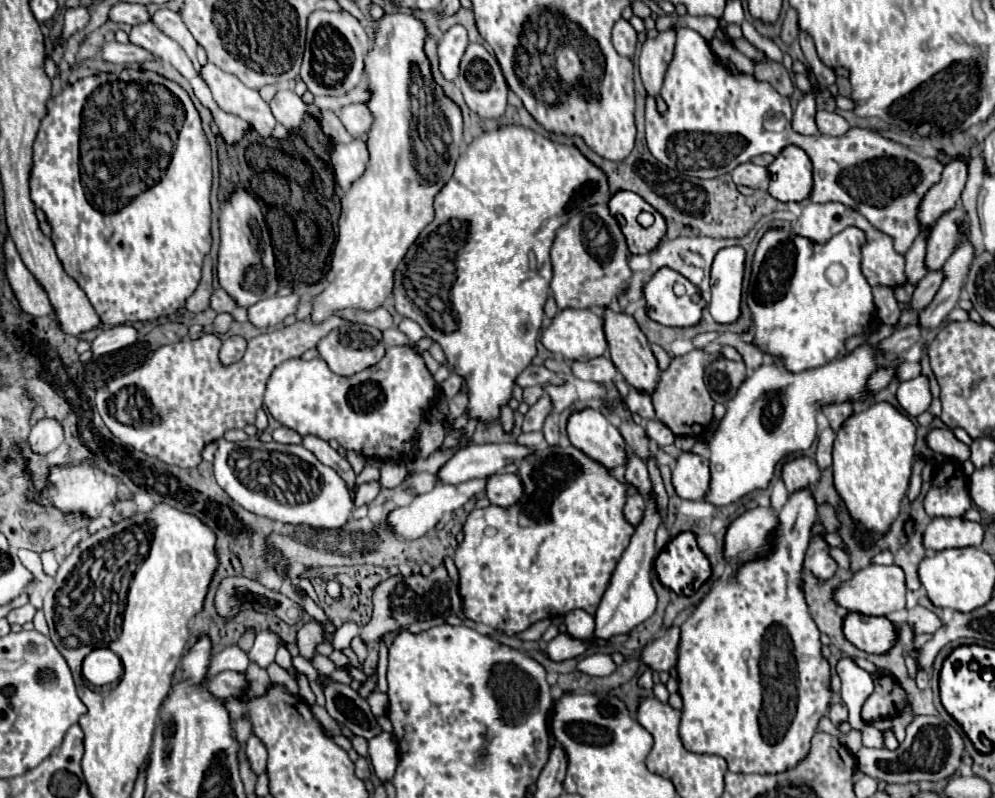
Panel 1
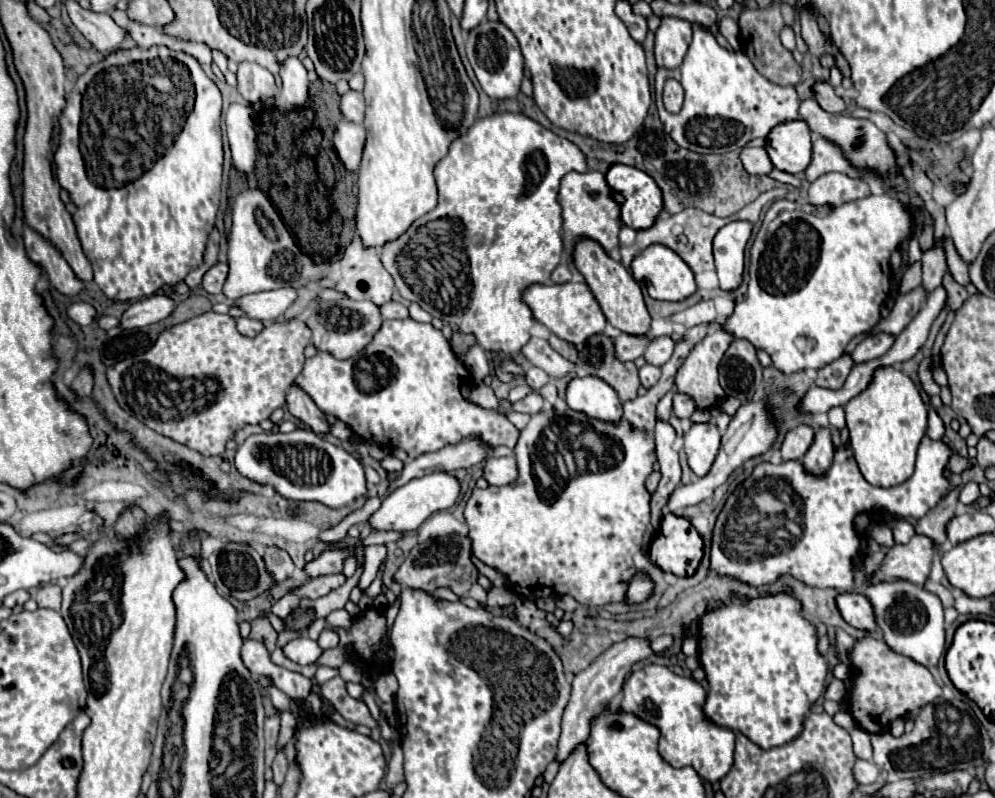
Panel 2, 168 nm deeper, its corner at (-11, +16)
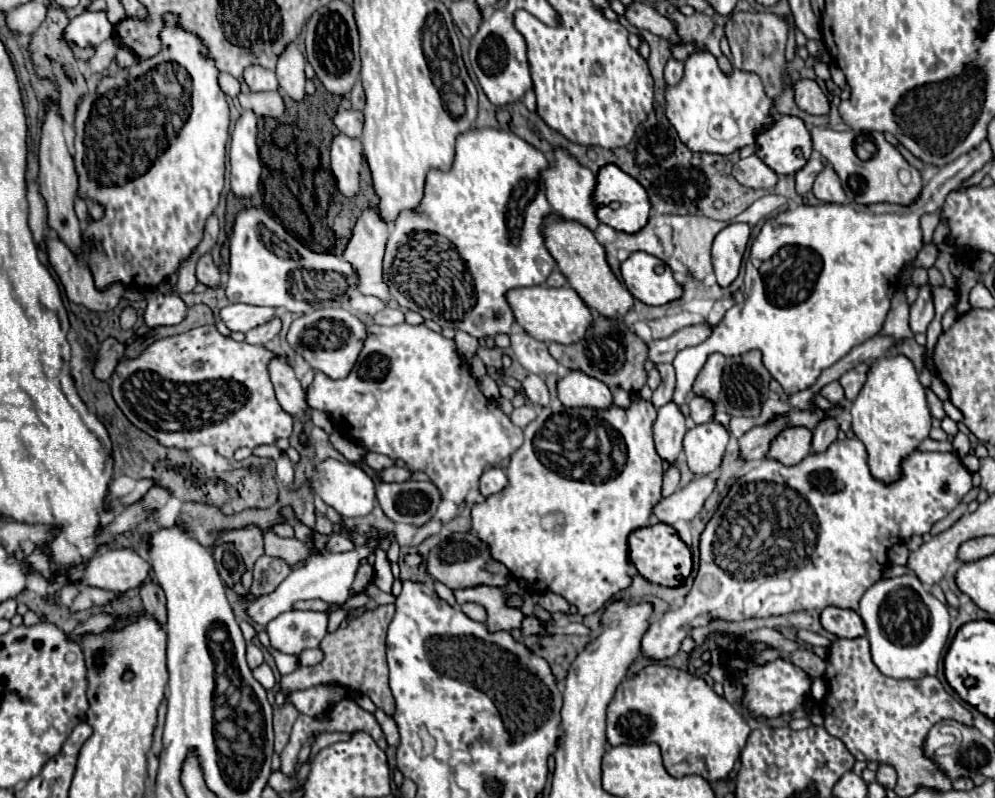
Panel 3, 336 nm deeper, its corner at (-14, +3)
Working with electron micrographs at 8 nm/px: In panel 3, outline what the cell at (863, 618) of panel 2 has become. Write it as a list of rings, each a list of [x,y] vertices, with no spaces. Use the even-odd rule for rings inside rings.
[[[825,607],[821,611],[821,625],[835,637],[861,637],[865,635],[865,625],[857,611],[841,607]]]

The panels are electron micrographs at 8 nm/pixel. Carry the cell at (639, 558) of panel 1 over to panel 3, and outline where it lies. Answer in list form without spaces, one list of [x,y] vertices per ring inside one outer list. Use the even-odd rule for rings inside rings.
[[[673,401],[657,409],[657,419],[653,421],[653,439],[661,459],[667,459],[669,463],[677,459],[677,455],[683,451],[685,431],[685,415]]]

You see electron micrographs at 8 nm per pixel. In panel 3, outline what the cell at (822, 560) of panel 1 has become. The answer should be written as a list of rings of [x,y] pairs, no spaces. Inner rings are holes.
[[[853,437],[833,441],[823,453],[811,451],[799,465],[791,467],[779,465],[775,459],[763,459],[761,465],[745,473],[733,487],[719,503],[715,515],[699,537],[699,569],[685,603],[651,623],[641,643],[641,655],[653,661],[673,657],[691,629],[705,627],[713,619],[743,621],[793,611],[825,609],[829,605],[857,611],[861,595],[873,583],[881,581],[883,571],[889,567],[887,549],[907,541],[911,535],[925,535],[937,521],[947,517],[955,505],[959,505],[973,483],[971,473],[955,453],[915,451],[911,457],[903,459],[903,477],[891,485],[883,485],[883,481],[871,477],[867,449],[857,437]],[[773,577],[789,581],[791,589],[761,595],[759,589],[763,589]]]

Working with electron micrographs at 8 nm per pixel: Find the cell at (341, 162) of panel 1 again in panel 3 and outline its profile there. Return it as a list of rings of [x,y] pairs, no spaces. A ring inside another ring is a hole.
[[[337,135],[331,143],[331,171],[339,191],[345,197],[357,195],[361,165],[363,165],[363,149],[359,139]]]

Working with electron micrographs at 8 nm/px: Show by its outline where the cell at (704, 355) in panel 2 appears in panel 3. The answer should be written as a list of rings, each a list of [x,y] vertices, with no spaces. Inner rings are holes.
[[[711,353],[707,357],[707,363],[699,371],[693,391],[701,397],[707,397],[711,401],[717,401],[717,395],[721,391],[721,373],[725,367],[725,355],[721,353]]]

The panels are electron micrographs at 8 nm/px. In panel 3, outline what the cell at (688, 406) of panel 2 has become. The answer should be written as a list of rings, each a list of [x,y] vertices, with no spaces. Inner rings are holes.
[[[699,395],[689,397],[689,409],[691,409],[691,417],[695,423],[707,423],[715,415],[715,403]]]

